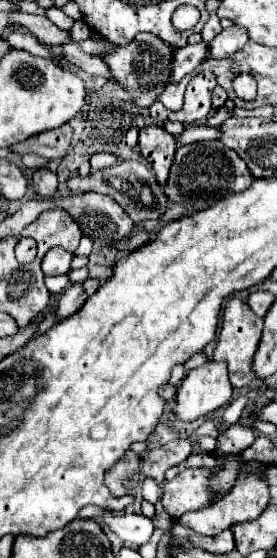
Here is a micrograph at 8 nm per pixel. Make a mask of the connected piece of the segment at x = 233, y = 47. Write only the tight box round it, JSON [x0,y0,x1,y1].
[209,25,249,57]

